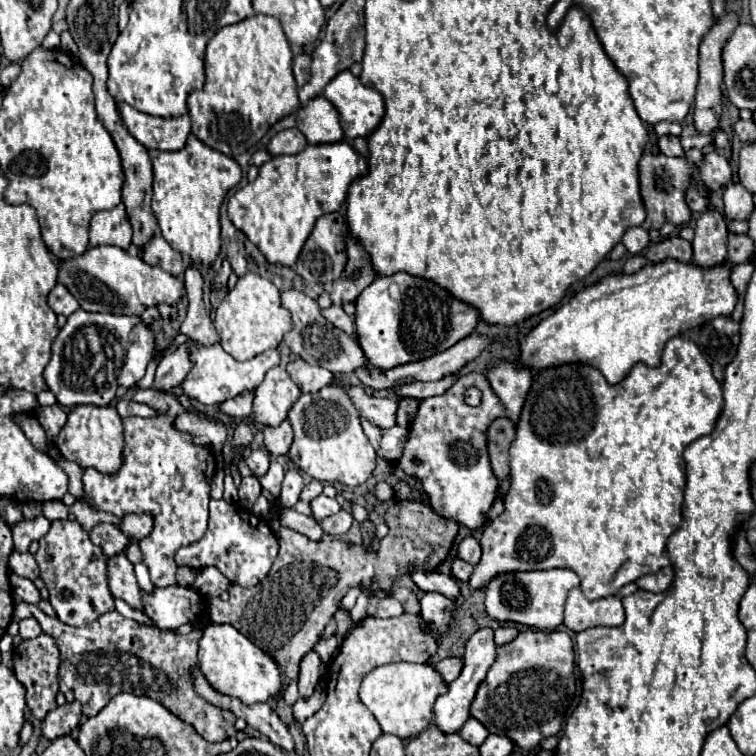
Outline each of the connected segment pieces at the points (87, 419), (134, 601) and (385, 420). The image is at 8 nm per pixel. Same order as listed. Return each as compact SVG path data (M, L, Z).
M78 405L68 413L68 421L60 431L56 441L64 459L78 463L82 469L94 467L100 473L114 473L122 463L122 419L114 407L96 407L96 405Z
M114 555L112 559L108 559L108 585L114 597L124 599L134 609L142 609L134 567L124 555Z
M348 387L348 395L354 401L360 415L364 415L372 425L376 427L394 427L396 425L396 401L394 399L382 399L382 397L370 397L364 393L364 389Z

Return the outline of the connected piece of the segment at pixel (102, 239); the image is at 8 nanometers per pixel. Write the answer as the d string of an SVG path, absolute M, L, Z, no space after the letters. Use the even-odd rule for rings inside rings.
M124 205L110 211L98 211L90 223L90 245L116 245L120 249L128 249L132 243L132 227L126 217Z

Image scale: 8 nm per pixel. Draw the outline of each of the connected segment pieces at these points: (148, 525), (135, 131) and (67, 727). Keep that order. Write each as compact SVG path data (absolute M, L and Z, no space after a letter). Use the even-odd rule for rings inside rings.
M132 513L132 515L124 515L124 519L120 523L120 529L122 529L122 533L126 537L144 539L152 531L152 523L154 523L152 515L148 515L148 513L142 513L142 515Z
M126 103L118 105L124 125L128 131L146 147L160 151L180 151L190 135L188 113L180 117L154 117L146 115Z
M78 701L56 707L42 719L42 735L48 741L70 735L80 725L80 715L82 715L82 705Z

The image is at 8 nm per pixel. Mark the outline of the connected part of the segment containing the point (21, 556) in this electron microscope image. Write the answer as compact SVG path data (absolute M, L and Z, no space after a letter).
M14 551L12 555L10 555L10 569L16 573L16 575L20 575L20 577L26 577L26 579L36 579L38 577L38 563L36 563L36 559L34 559L34 555L32 553L18 553L18 551Z

